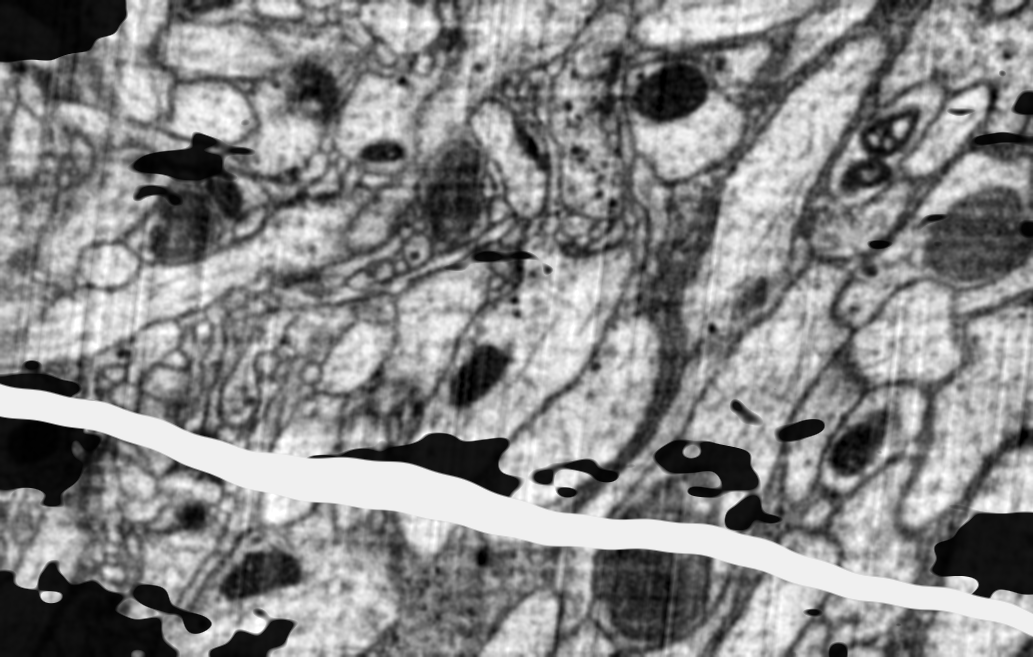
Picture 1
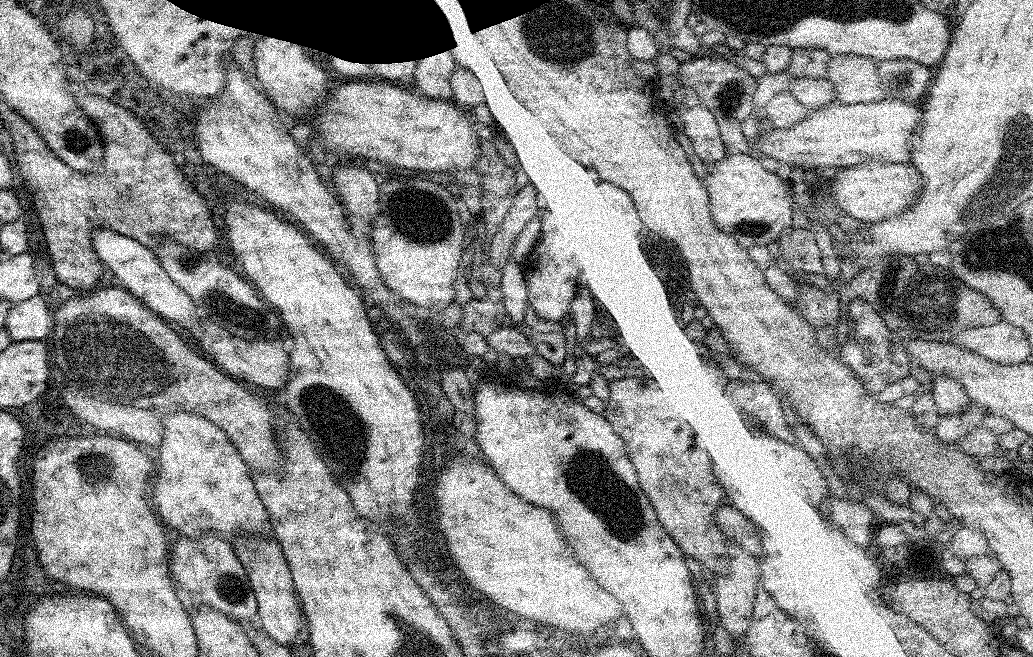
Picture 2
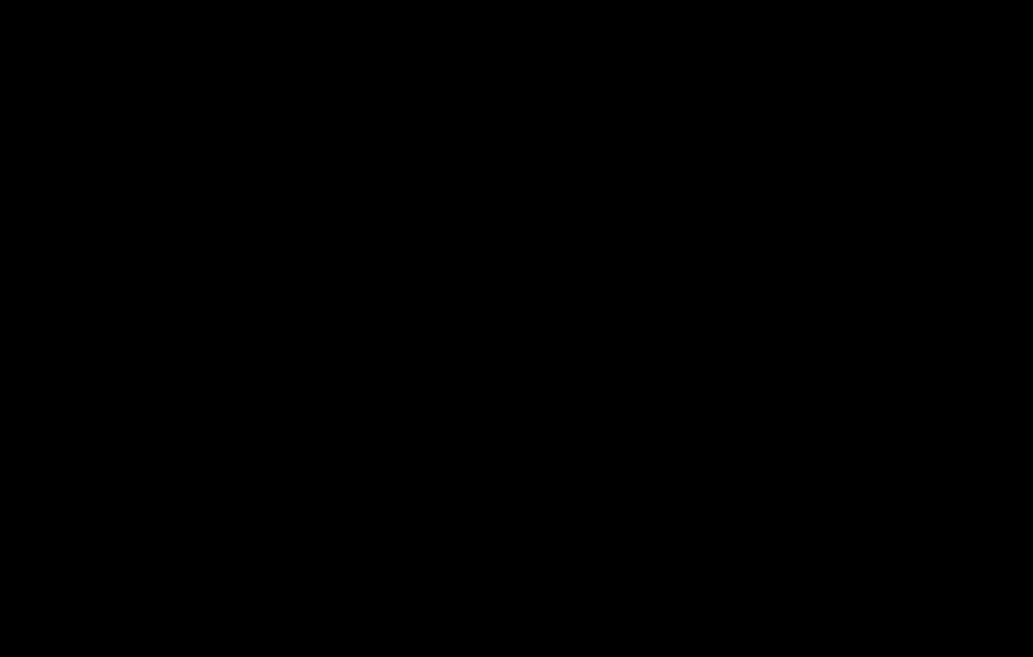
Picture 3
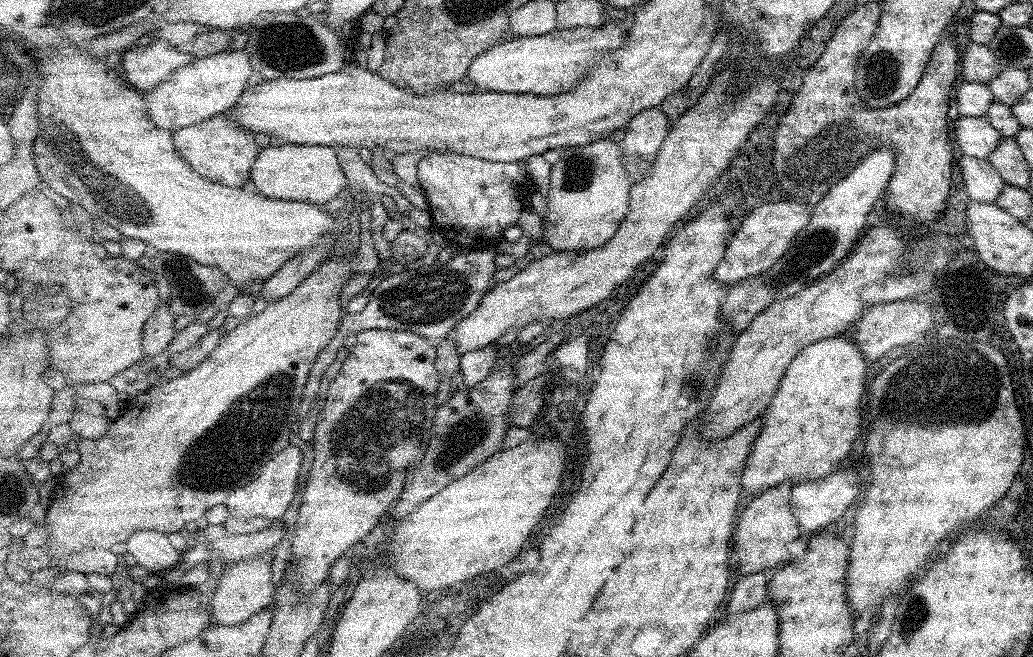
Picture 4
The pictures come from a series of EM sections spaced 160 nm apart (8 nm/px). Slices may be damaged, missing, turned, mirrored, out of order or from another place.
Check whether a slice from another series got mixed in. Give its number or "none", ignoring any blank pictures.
none

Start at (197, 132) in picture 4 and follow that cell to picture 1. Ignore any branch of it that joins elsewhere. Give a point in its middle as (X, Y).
(218, 112)

